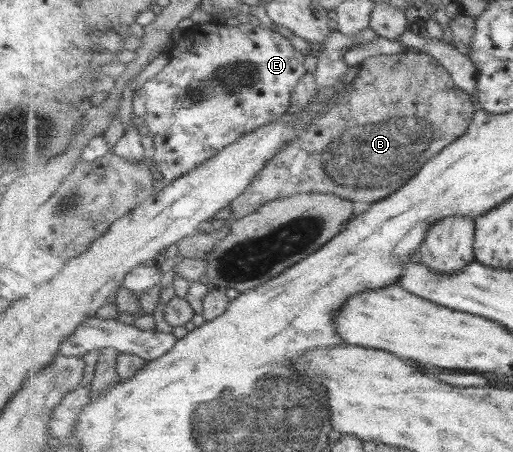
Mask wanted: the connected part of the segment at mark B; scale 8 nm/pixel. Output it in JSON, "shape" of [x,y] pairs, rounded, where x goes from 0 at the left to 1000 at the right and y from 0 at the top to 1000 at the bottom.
{"shape":[[[788,113],[731,122],[702,139],[696,177],[655,223],[641,223],[624,259],[602,274],[581,310],[563,314],[548,341],[491,398],[468,438],[450,451],[458,485],[489,476],[509,456],[575,429],[641,427],[717,451],[735,449],[778,425],[852,341],[910,296],[928,254],[920,212],[883,181],[875,157],[832,117]]]}

